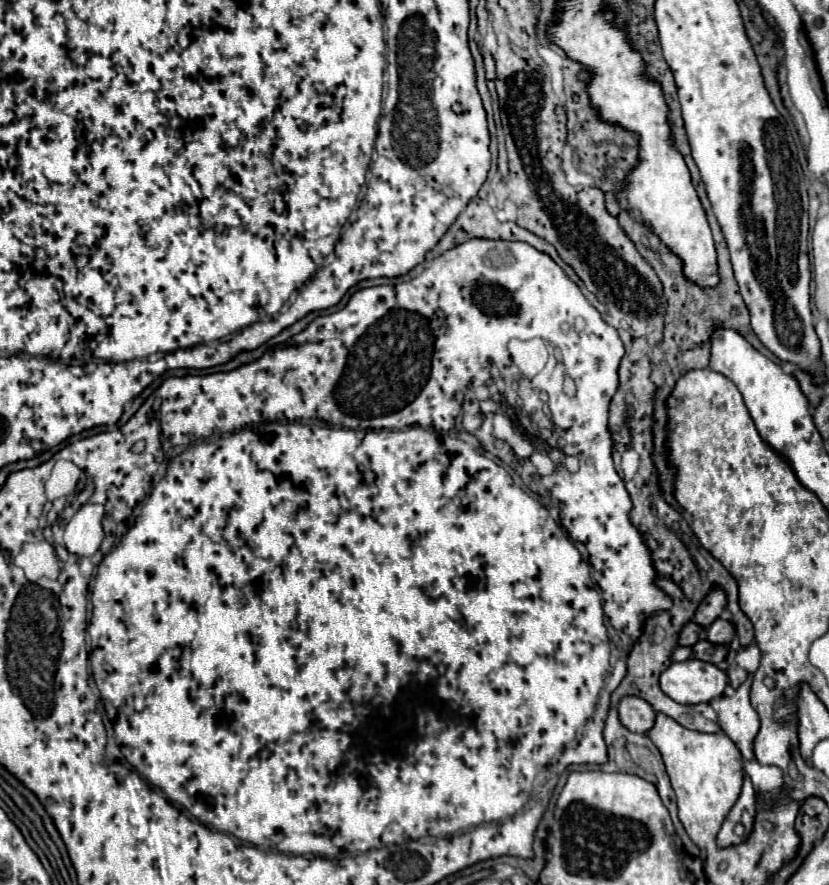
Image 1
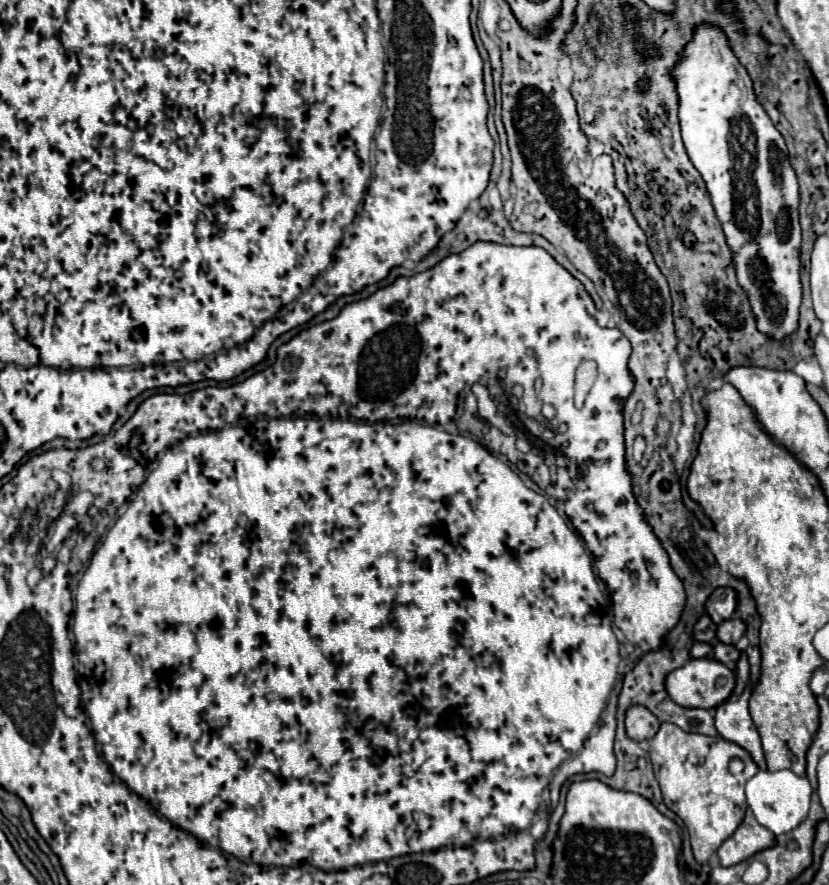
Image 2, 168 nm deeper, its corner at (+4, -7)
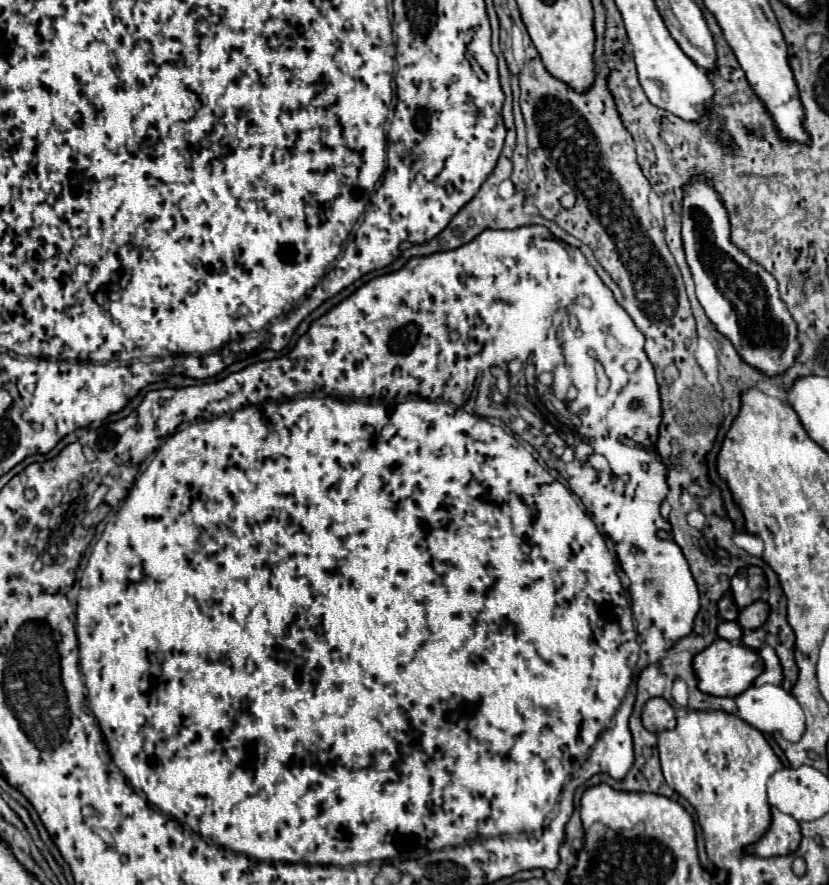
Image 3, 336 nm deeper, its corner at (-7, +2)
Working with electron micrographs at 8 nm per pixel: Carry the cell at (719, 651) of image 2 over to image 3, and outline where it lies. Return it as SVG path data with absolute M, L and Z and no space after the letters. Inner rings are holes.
M754 629L754 631L744 631L742 643L750 649L760 649L764 639L766 639L766 631L764 629Z

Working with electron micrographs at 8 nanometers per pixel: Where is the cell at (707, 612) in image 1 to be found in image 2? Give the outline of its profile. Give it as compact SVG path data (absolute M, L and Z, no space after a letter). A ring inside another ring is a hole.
M717 588L717 590L707 598L705 610L707 610L709 618L711 618L715 624L721 624L723 620L729 620L729 618L731 618L731 614L735 612L735 608L733 608L733 598L735 598L735 590L731 590L731 588Z

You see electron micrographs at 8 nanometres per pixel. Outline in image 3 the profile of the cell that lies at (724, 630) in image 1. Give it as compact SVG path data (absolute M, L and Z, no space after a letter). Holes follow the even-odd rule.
M756 601L756 603L752 603L750 607L744 607L744 609L740 611L738 623L740 623L742 629L748 629L748 631L760 629L760 627L766 623L768 613L770 613L768 603L766 603L766 601Z

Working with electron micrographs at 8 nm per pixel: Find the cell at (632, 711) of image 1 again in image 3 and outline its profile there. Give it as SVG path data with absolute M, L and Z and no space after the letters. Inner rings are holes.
M650 699L642 711L642 723L652 733L672 729L676 723L676 715L674 715L672 705L664 699Z

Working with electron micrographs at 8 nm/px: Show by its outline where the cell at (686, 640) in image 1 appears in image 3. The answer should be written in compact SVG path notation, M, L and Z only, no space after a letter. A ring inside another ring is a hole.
M730 591L718 601L718 613L720 613L720 619L722 619L722 621L736 621L736 619L738 619L740 609L738 609L738 605L734 603Z

